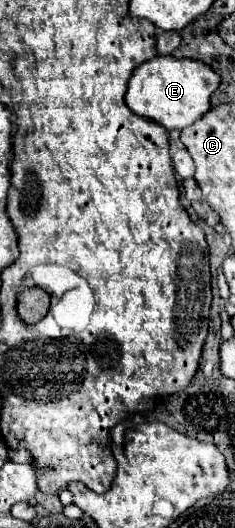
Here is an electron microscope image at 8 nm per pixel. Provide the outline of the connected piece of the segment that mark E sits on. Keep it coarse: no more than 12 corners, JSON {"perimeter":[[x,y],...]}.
{"perimeter":[[191,58],[133,70],[125,102],[167,130],[211,108],[219,76]]}

